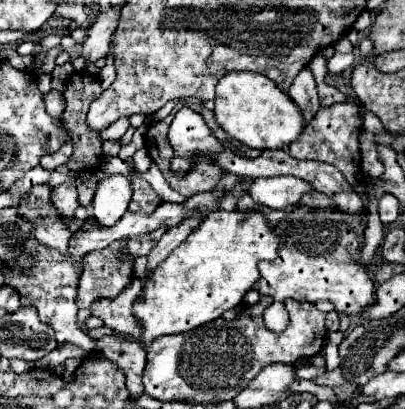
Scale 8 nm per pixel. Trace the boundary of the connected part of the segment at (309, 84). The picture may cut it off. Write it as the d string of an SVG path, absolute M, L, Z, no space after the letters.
M303 68L295 76L295 80L293 80L291 88L289 88L289 96L301 108L307 122L317 114L317 110L319 110L317 86L315 86L315 80L313 80L313 74L311 74L309 68Z

